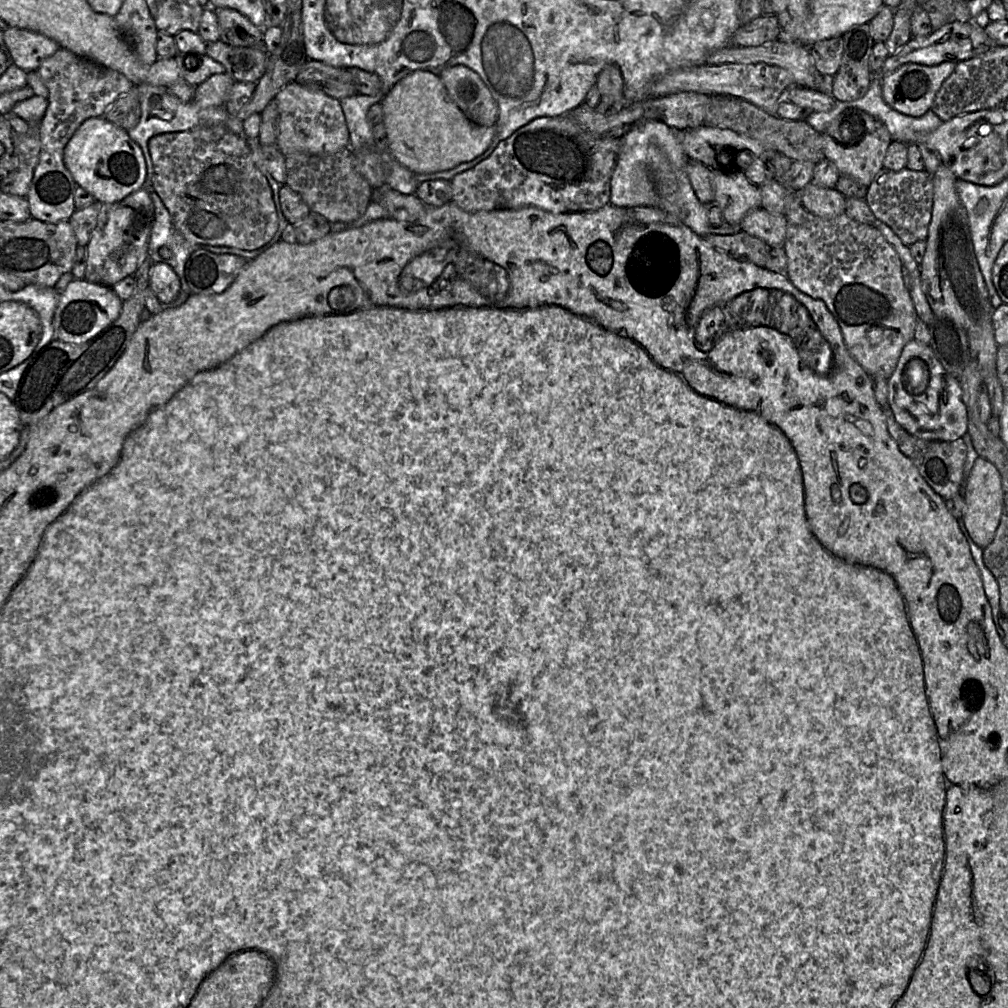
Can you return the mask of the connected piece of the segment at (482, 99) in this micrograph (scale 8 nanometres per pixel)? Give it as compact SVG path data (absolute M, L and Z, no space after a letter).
M455 65L439 74L450 99L475 125L494 126L499 108L480 76L464 65Z

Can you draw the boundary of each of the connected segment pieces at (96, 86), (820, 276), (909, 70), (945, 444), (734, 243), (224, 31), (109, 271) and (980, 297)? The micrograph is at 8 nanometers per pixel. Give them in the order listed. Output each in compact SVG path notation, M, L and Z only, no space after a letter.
M64 48L45 58L37 71L49 91L48 107L38 123L41 150L26 199L31 217L57 223L69 220L76 209L74 193L77 184L64 163L65 146L86 119L103 116L106 108L127 93L133 83L122 73Z
M799 205L789 208L783 249L787 255L787 277L800 291L825 302L837 320L851 356L873 377L893 374L904 346L914 340L917 313L903 281L902 264L894 248L874 225L859 223L846 213L823 218Z
M944 61L936 65L907 63L881 78L884 101L894 110L912 117L927 113L943 82L954 72L957 63Z
M892 409L884 410L888 432L896 441L900 451L908 457L919 470L925 481L944 500L962 491L967 446L962 438L954 441L924 440L909 434L895 419Z
M743 230L731 235L707 234L701 237L729 256L752 262L763 268L771 251L771 247L766 242Z
M215 8L220 39L239 47L263 46L262 29L255 26L245 15L231 8Z
M140 188L124 199L113 203L101 203L98 221L86 245L84 279L112 287L128 275L133 275L148 257L148 240L154 219L151 190Z
M943 163L932 175L932 216L920 273L922 289L934 316L949 319L968 333L992 319L994 309L974 253L968 216L958 197L956 180L953 172Z

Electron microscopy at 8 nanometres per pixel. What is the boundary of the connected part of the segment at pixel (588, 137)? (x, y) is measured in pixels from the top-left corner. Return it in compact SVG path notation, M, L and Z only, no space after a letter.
M569 116L536 118L502 140L486 159L455 175L450 180L451 201L467 212L527 206L554 214L596 211L610 204L610 181L620 147L620 138L592 134Z

